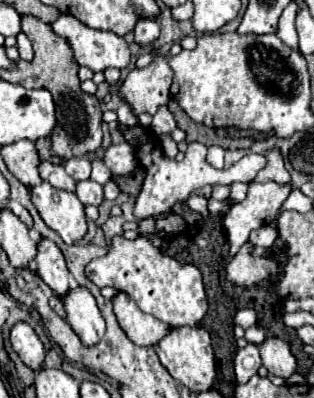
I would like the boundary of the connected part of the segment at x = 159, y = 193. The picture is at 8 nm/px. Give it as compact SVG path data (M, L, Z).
M154 134L148 136L148 142L144 142L142 146L136 148L138 152L138 160L140 164L146 168L146 180L144 180L144 186L142 186L142 192L138 194L136 198L136 208L134 208L134 216L136 220L146 220L146 218L154 218L156 222L156 228L162 230L168 238L174 238L174 236L180 236L186 232L186 220L176 214L172 210L172 206L176 202L186 202L188 196L204 186L204 184L222 184L222 186L228 186L232 182L252 182L258 174L258 170L262 170L266 166L266 158L262 154L248 154L244 156L240 162L236 162L234 166L230 166L228 170L216 170L214 166L210 166L206 162L206 152L208 152L208 146L206 144L200 144L200 142L192 142L192 146L186 150L186 156L182 162L174 162L170 158L164 156L160 144L158 144L158 138Z

